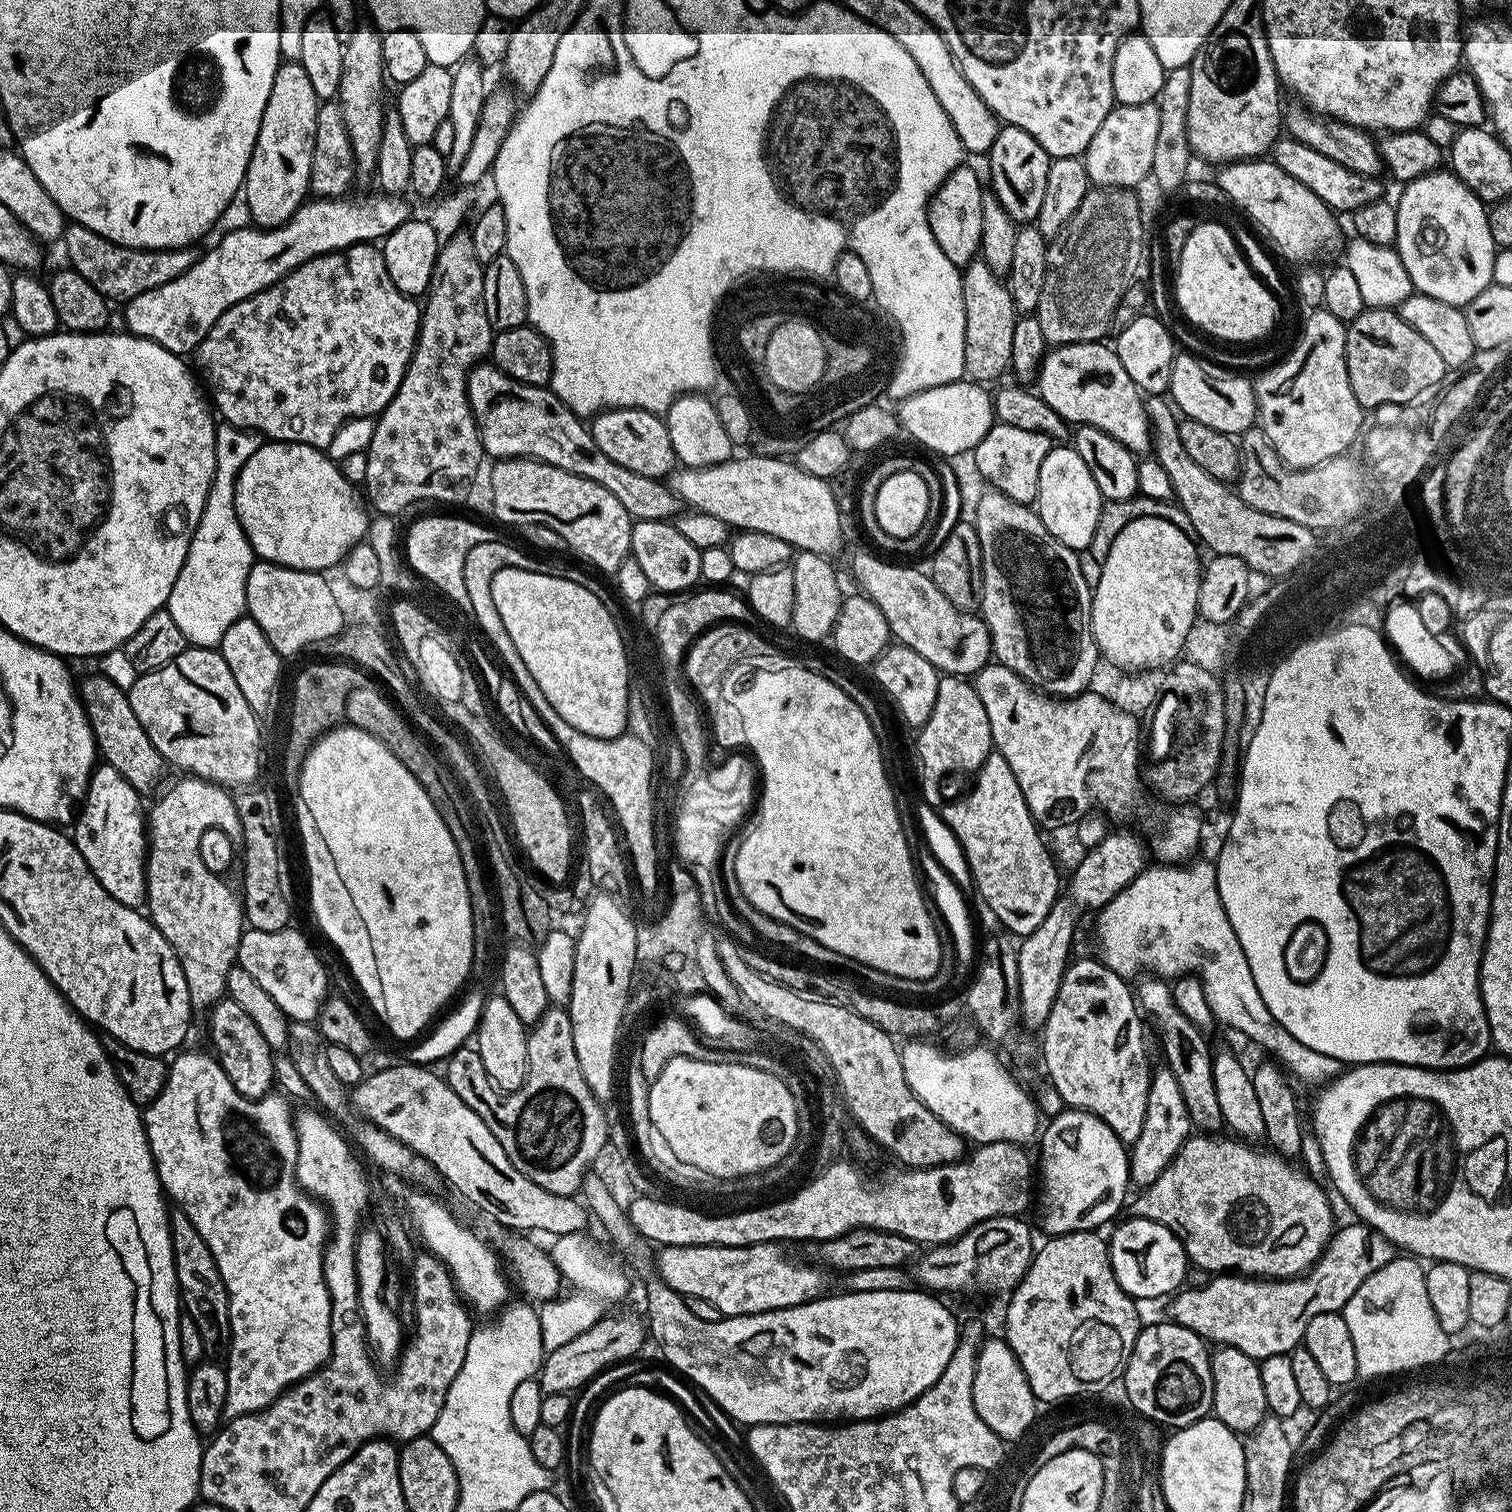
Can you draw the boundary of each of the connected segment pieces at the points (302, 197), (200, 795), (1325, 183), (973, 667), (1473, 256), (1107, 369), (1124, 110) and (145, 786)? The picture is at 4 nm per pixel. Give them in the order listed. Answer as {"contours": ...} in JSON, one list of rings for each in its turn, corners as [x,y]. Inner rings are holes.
{"contours":[[[[283,61],[275,72],[270,97],[263,110],[258,138],[244,175],[242,200],[248,203],[251,223],[257,228],[277,228],[299,210],[310,196],[310,166],[320,101],[299,61]]],[[[180,778],[176,785],[153,806],[152,812],[147,813],[146,828],[148,838],[148,855],[146,857],[146,912],[152,921],[152,925],[162,934],[162,938],[166,938],[166,942],[170,942],[170,946],[174,950],[174,954],[178,958],[178,962],[182,966],[182,974],[186,974],[186,990],[190,990],[190,1002],[193,1009],[197,1013],[204,1014],[211,1009],[213,1004],[225,999],[228,990],[228,972],[237,963],[239,954],[240,936],[246,929],[246,921],[244,919],[244,906],[241,897],[227,884],[223,875],[216,875],[206,868],[206,864],[202,862],[202,855],[199,854],[199,838],[208,828],[219,825],[220,820],[233,819],[234,800],[231,795],[223,787],[199,778]]],[[[1281,138],[1276,141],[1271,153],[1271,159],[1290,178],[1298,178],[1302,186],[1314,190],[1322,202],[1337,214],[1351,214],[1362,206],[1370,206],[1370,202],[1378,202],[1385,199],[1383,179],[1366,174],[1354,174],[1354,170],[1346,170],[1346,166],[1338,166],[1338,162],[1333,162],[1331,158],[1326,158],[1326,154],[1318,154],[1318,150],[1310,150],[1302,142],[1291,138]]],[[[856,552],[852,556],[852,576],[860,583],[859,591],[882,610],[893,637],[910,646],[910,650],[918,650],[918,654],[936,667],[937,672],[972,678],[989,664],[992,640],[983,619],[954,607],[927,571],[887,564],[868,552]]],[[[1451,170],[1431,172],[1417,180],[1407,181],[1403,188],[1400,200],[1395,201],[1398,234],[1394,247],[1402,258],[1402,266],[1406,266],[1406,274],[1410,274],[1413,289],[1430,298],[1438,298],[1438,302],[1466,306],[1478,298],[1482,290],[1490,287],[1494,274],[1494,258],[1498,249],[1494,238],[1490,238],[1485,201],[1475,196]]],[[[1097,342],[1094,344],[1062,344],[1053,347],[1040,364],[1039,373],[1034,381],[1035,387],[1040,397],[1046,402],[1046,406],[1050,406],[1050,410],[1054,410],[1062,419],[1067,420],[1069,425],[1094,426],[1110,434],[1118,442],[1122,442],[1122,446],[1129,448],[1132,453],[1147,453],[1152,447],[1152,426],[1148,423],[1145,397],[1130,378],[1130,374],[1126,374],[1126,366],[1122,366],[1115,351],[1109,345],[1107,348],[1106,345],[1107,343]]],[[[1158,103],[1126,106],[1116,104],[1106,114],[1106,122],[1098,126],[1098,134],[1090,142],[1082,159],[1089,181],[1102,188],[1135,189],[1149,179],[1154,162],[1154,146],[1158,143]]],[[[101,672],[86,677],[79,683],[78,691],[103,761],[114,766],[141,797],[148,798],[155,792],[162,778],[166,761],[158,754],[146,730],[142,729],[142,724],[135,717],[127,691],[118,688]]]]}

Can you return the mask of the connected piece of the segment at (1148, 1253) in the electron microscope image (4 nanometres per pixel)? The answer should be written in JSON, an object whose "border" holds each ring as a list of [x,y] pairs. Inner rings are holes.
{"border":[[[1128,1218],[1125,1224],[1113,1230],[1108,1240],[1108,1257],[1118,1286],[1122,1286],[1127,1296],[1140,1302],[1156,1300],[1159,1296],[1171,1297],[1185,1283],[1184,1275],[1190,1269],[1188,1255],[1179,1238],[1166,1226],[1143,1218]]]}

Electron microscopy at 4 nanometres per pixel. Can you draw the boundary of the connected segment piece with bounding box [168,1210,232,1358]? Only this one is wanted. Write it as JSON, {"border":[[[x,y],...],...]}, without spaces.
{"border":[[[176,1210],[169,1215],[168,1229],[174,1254],[174,1270],[176,1285],[180,1287],[180,1302],[183,1311],[194,1318],[194,1326],[198,1326],[198,1334],[202,1334],[204,1351],[209,1357],[216,1358],[227,1353],[232,1342],[230,1330],[230,1306],[228,1291],[222,1282],[222,1274],[218,1274],[218,1262],[214,1262],[214,1254],[210,1254],[210,1246],[202,1242],[202,1234],[194,1230],[194,1222],[186,1218],[186,1214]]]}

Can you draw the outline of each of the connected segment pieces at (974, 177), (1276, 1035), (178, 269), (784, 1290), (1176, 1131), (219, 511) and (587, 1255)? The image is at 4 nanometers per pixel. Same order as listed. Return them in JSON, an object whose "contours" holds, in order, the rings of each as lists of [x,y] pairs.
{"contours":[[[[969,166],[955,168],[946,177],[940,188],[932,195],[928,202],[928,221],[930,230],[942,246],[946,258],[963,270],[977,259],[980,251],[980,239],[982,238],[982,194],[986,190],[985,185],[980,185],[980,176]]],[[[1201,858],[1193,859],[1191,862],[1185,862],[1179,866],[1152,866],[1145,867],[1140,875],[1134,878],[1134,882],[1130,882],[1128,888],[1122,889],[1112,901],[1104,908],[1099,909],[1096,920],[1096,940],[1100,943],[1099,959],[1103,961],[1110,970],[1117,972],[1118,975],[1125,978],[1132,978],[1132,976],[1139,977],[1140,971],[1145,968],[1145,973],[1155,974],[1160,978],[1176,978],[1181,974],[1196,974],[1198,973],[1199,980],[1204,987],[1206,1002],[1209,1003],[1209,1008],[1212,1011],[1212,1016],[1215,1019],[1220,1019],[1222,1023],[1229,1024],[1236,1032],[1241,1032],[1248,1040],[1253,1040],[1256,1044],[1261,1044],[1268,1052],[1273,1052],[1275,1059],[1291,1075],[1296,1075],[1298,1079],[1305,1080],[1308,1084],[1316,1084],[1315,1086],[1323,1085],[1325,1082],[1336,1079],[1342,1071],[1340,1061],[1330,1058],[1326,1054],[1318,1054],[1318,1050],[1310,1050],[1310,1046],[1302,1046],[1302,1042],[1298,1042],[1294,1038],[1294,1034],[1290,1034],[1286,1030],[1286,1026],[1282,1026],[1274,1018],[1274,1014],[1270,1014],[1270,1010],[1266,1010],[1266,1002],[1262,1002],[1262,994],[1258,994],[1258,985],[1254,983],[1254,974],[1250,974],[1250,962],[1246,962],[1246,953],[1242,950],[1242,942],[1238,942],[1238,934],[1234,934],[1234,926],[1230,926],[1230,918],[1226,914],[1226,910],[1222,906],[1222,898],[1218,894],[1218,882],[1216,881],[1216,866],[1211,859],[1200,860]]],[[[72,222],[64,229],[62,245],[68,255],[67,263],[98,294],[102,294],[109,302],[127,302],[138,298],[138,294],[146,294],[146,290],[154,290],[158,286],[166,286],[166,282],[174,282],[174,278],[182,278],[190,266],[194,266],[198,259],[195,247],[163,248],[162,250],[150,250],[149,248],[131,248],[110,242],[102,238],[102,234],[94,234],[86,226]]],[[[779,1243],[755,1244],[745,1248],[734,1246],[670,1246],[661,1247],[654,1256],[654,1268],[666,1286],[670,1286],[682,1297],[702,1298],[720,1312],[721,1317],[753,1316],[759,1312],[773,1312],[779,1308],[793,1308],[815,1300],[825,1291],[825,1273],[811,1263],[792,1261],[783,1252]]],[[[1166,1066],[1157,1067],[1152,1073],[1150,1090],[1146,1098],[1146,1122],[1142,1122],[1142,1134],[1130,1146],[1129,1174],[1133,1185],[1147,1186],[1170,1166],[1170,1162],[1178,1154],[1181,1146],[1188,1141],[1193,1131],[1192,1120],[1186,1110],[1186,1102],[1182,1100],[1182,1089],[1178,1086],[1178,1078]]],[[[227,422],[216,425],[216,469],[212,485],[206,498],[206,506],[202,510],[202,518],[192,532],[190,550],[186,554],[186,562],[182,562],[182,570],[174,582],[174,590],[170,590],[170,598],[166,610],[178,630],[182,630],[189,645],[198,648],[216,648],[222,642],[222,634],[230,630],[235,620],[239,620],[246,612],[246,578],[254,563],[254,553],[246,534],[242,530],[242,522],[238,522],[236,513],[236,477],[240,475],[242,466],[260,449],[261,437],[257,433],[242,428],[235,428]]],[[[571,1232],[570,1234],[555,1237],[552,1242],[552,1248],[549,1247],[549,1256],[559,1269],[563,1279],[569,1283],[571,1281],[579,1292],[572,1292],[569,1296],[558,1296],[539,1305],[537,1312],[539,1314],[539,1326],[542,1329],[544,1349],[547,1346],[557,1346],[558,1348],[566,1346],[566,1343],[570,1342],[571,1339],[585,1333],[590,1326],[596,1325],[597,1322],[602,1320],[609,1313],[611,1309],[609,1307],[622,1301],[628,1294],[630,1288],[629,1273],[625,1269],[622,1269],[622,1271],[610,1263],[603,1252],[586,1237],[585,1233]]]]}

